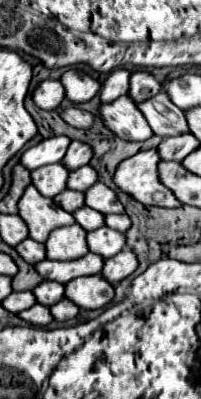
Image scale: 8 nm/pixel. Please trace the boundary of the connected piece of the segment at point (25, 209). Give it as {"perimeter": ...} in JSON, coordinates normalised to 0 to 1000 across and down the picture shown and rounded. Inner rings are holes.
{"perimeter":[[[169,464],[129,469],[109,499],[90,504],[90,524],[100,524],[90,539],[139,564],[149,594],[169,604],[199,604],[199,609],[219,609],[239,599],[259,574],[368,559],[368,544],[348,534],[328,534],[318,524],[269,514],[259,499],[209,494]],[[299,549],[338,549],[338,554],[299,554]]]}

